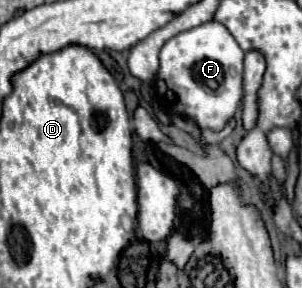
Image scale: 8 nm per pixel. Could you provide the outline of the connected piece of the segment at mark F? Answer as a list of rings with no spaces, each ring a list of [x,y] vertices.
[[[208,21],[168,39],[160,49],[160,71],[156,75],[156,91],[166,105],[198,123],[220,131],[230,117],[234,117],[244,91],[242,91],[242,63],[244,51],[232,39],[230,31],[218,23]]]

